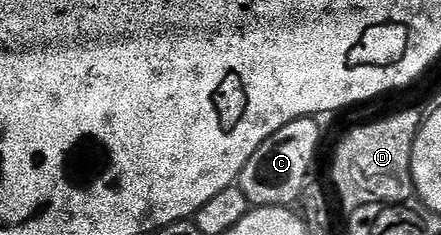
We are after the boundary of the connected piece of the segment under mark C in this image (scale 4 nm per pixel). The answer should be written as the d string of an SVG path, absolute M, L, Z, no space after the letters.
M315 118L295 119L290 121L278 133L274 133L246 161L238 185L246 193L249 204L258 207L291 208L292 202L299 200L309 186L308 174L312 171L312 162L316 159L316 150L320 147L320 127Z

